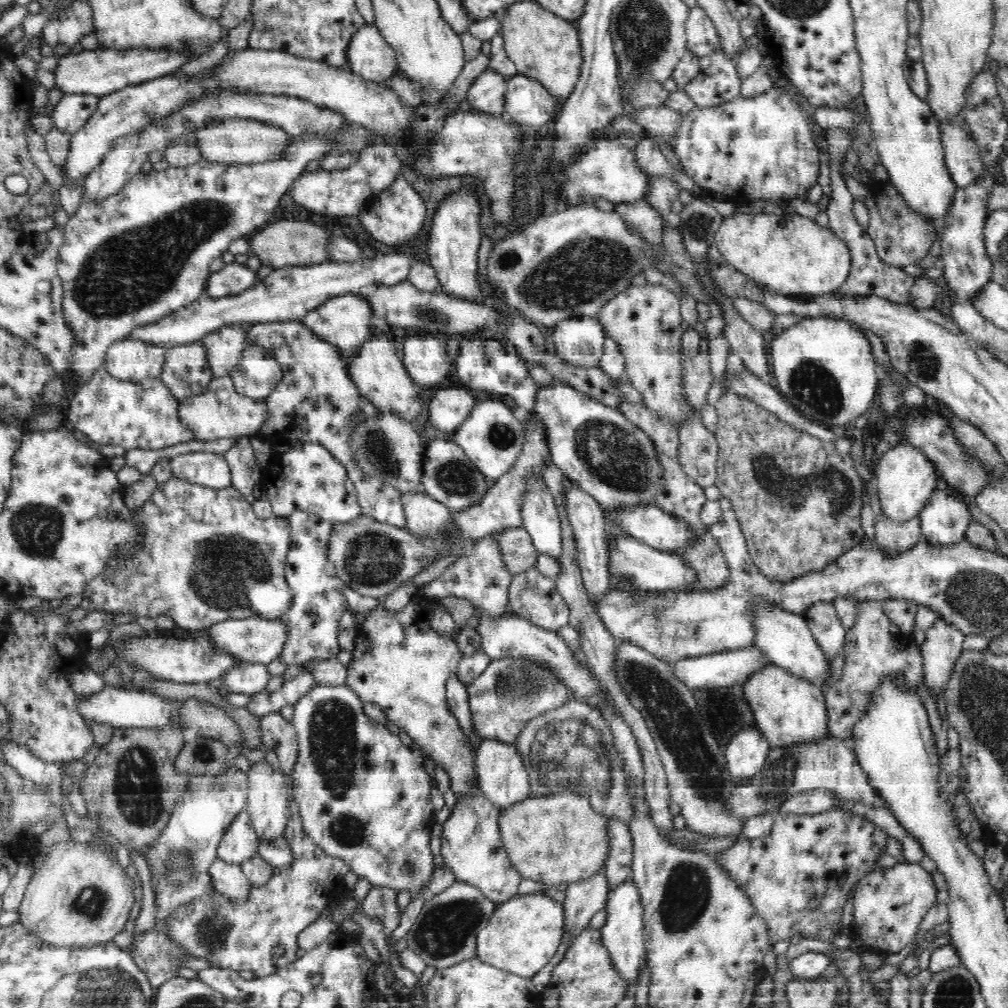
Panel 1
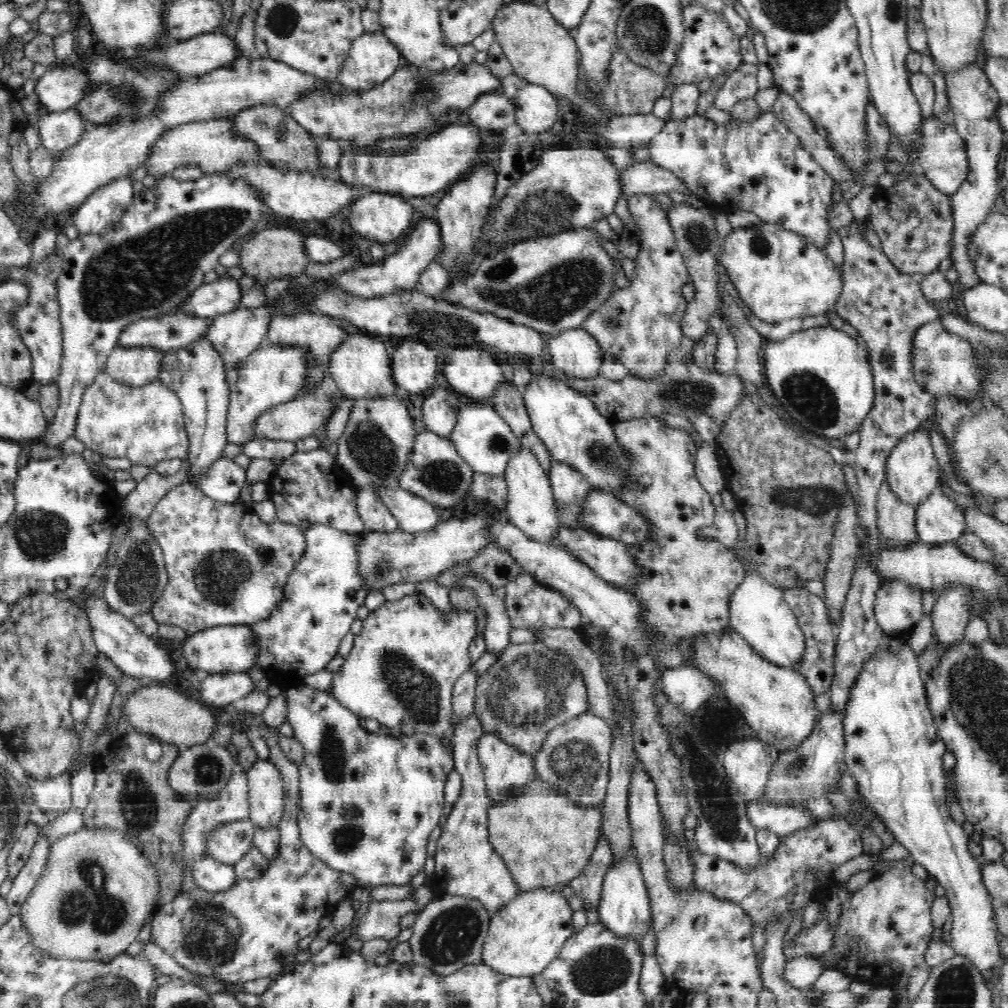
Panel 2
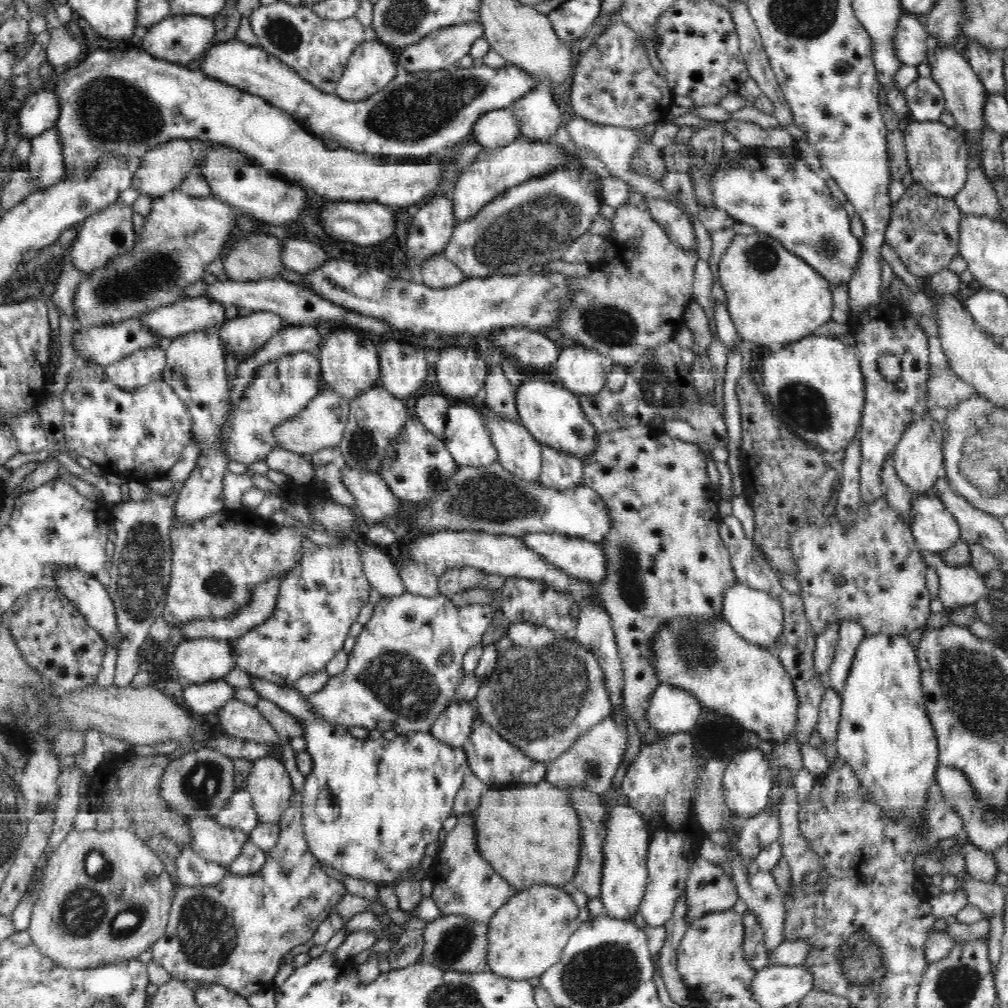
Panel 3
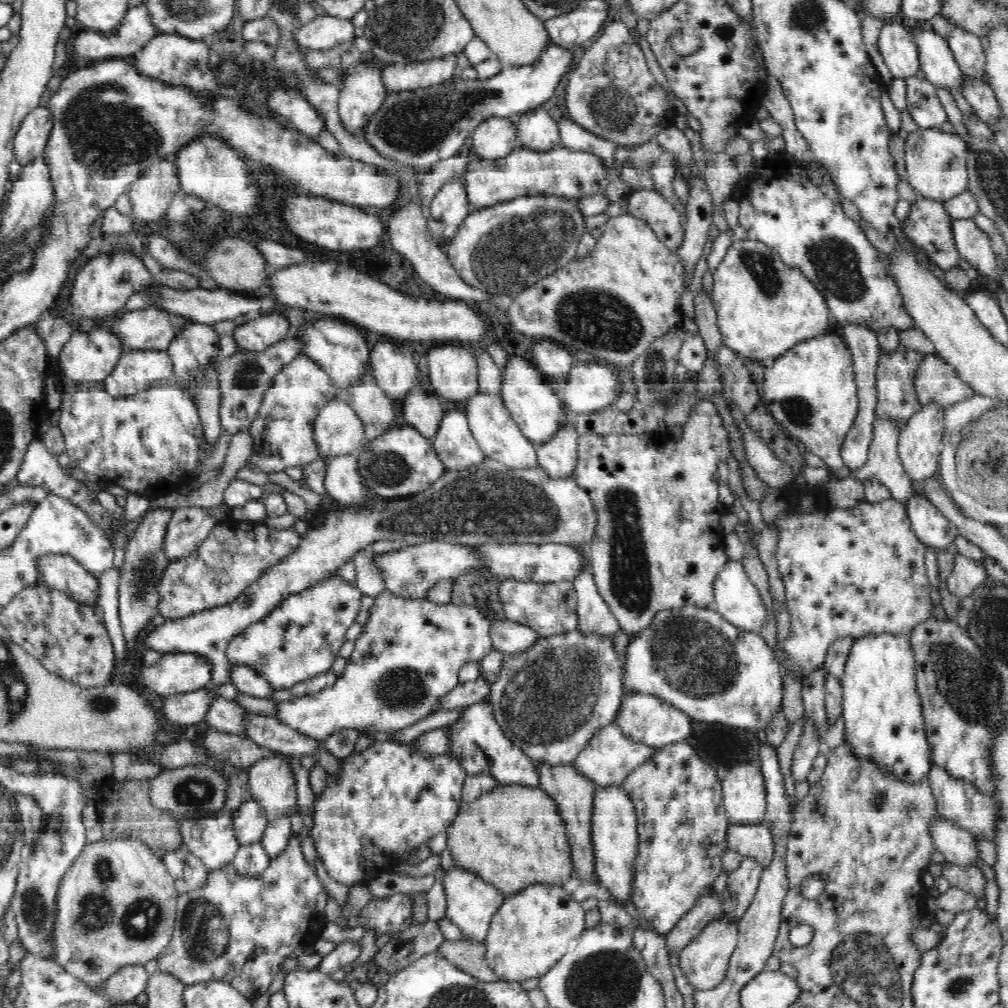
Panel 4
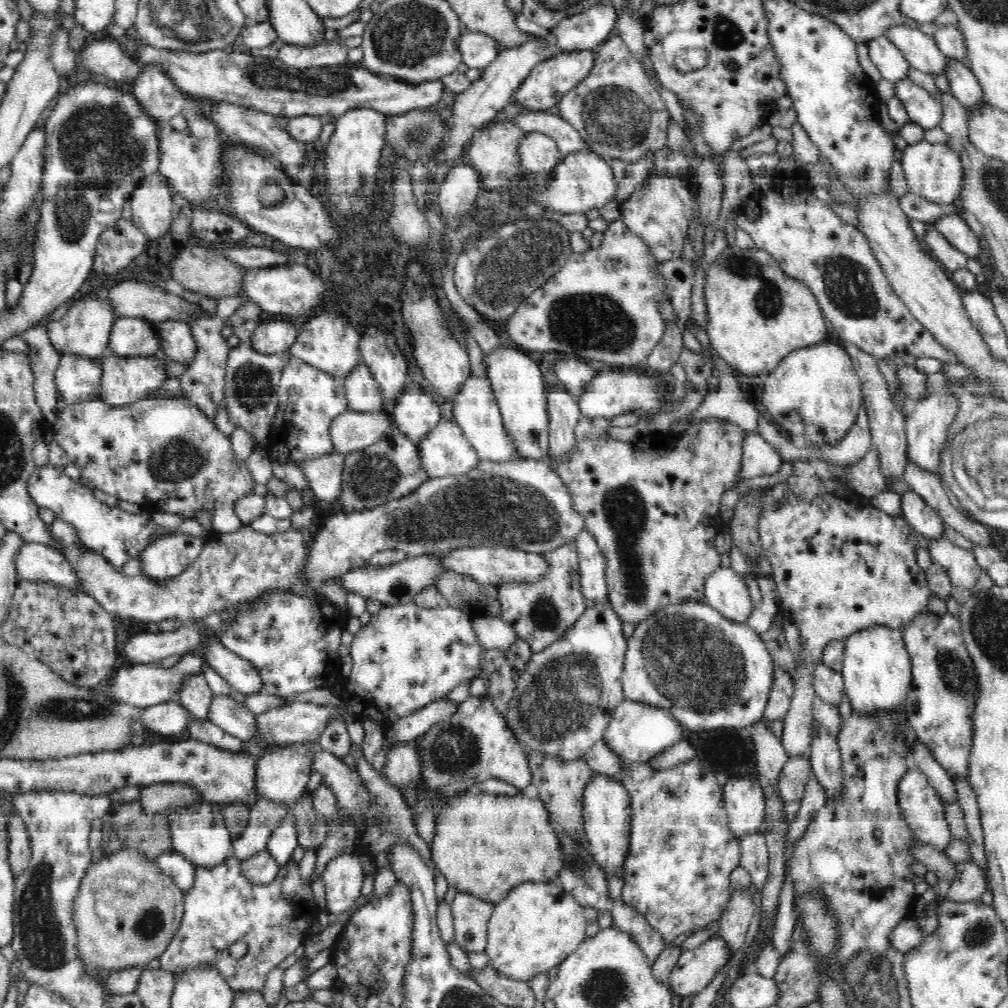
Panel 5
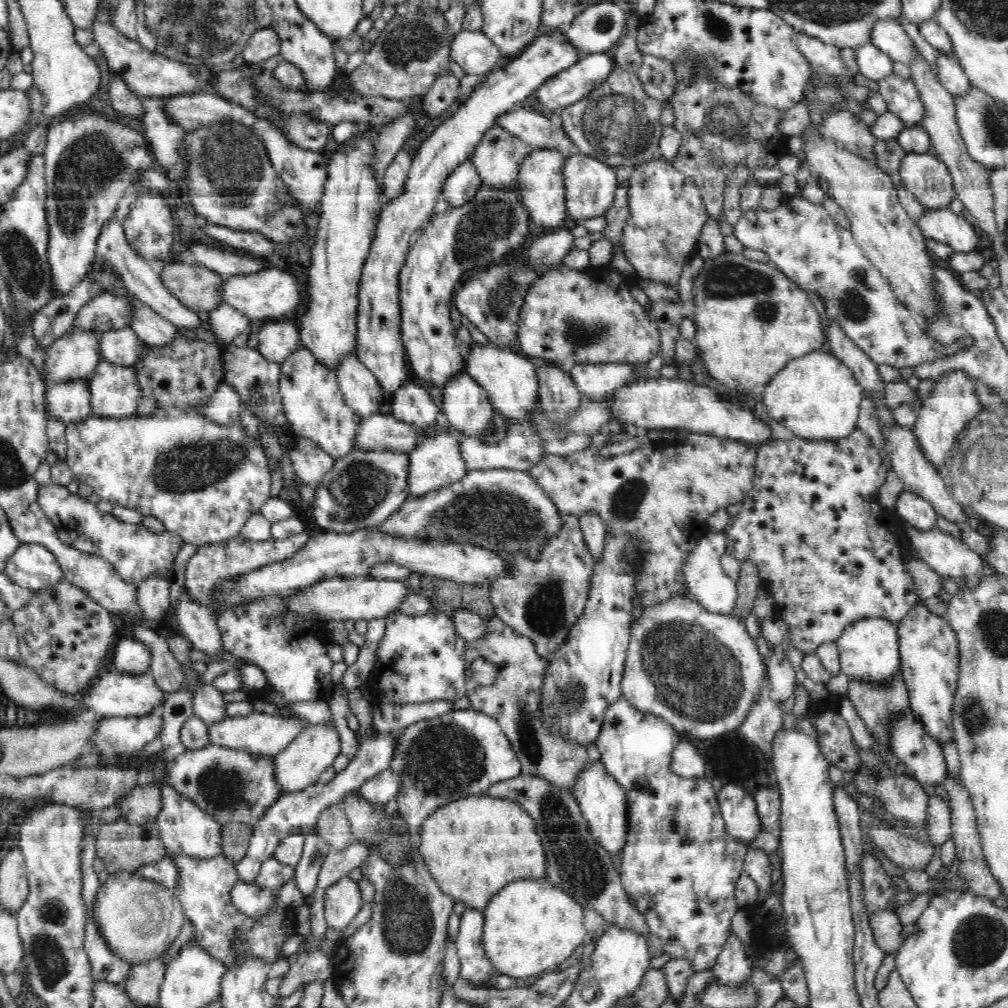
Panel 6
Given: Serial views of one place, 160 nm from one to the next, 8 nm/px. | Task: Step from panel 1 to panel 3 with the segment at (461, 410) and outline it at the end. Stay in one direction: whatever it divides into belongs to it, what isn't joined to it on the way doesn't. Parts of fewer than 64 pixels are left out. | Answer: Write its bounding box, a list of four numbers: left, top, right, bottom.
[413,393,451,440]

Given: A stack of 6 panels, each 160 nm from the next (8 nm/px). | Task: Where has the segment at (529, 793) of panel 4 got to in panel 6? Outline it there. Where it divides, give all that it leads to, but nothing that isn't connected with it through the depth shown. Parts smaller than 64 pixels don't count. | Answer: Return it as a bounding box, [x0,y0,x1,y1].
[417,794,546,910]

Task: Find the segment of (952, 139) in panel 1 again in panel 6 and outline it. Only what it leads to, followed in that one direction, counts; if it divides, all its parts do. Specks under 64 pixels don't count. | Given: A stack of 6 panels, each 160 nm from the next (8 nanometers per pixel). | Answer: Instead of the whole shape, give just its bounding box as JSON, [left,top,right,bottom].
[899,152,956,210]

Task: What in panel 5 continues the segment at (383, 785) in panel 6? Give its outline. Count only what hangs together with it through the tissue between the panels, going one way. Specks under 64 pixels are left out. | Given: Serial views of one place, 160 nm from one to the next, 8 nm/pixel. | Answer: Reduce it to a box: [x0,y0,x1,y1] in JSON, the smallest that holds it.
[380,740,421,792]

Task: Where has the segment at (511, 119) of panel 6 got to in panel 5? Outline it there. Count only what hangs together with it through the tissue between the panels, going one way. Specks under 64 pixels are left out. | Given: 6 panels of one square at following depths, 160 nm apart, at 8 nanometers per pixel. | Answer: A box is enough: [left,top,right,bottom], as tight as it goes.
[509,111,588,155]

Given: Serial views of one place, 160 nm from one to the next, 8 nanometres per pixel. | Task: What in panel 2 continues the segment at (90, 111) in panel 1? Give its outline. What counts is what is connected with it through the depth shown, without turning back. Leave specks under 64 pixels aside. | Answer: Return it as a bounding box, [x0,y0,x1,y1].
[36,108,86,160]

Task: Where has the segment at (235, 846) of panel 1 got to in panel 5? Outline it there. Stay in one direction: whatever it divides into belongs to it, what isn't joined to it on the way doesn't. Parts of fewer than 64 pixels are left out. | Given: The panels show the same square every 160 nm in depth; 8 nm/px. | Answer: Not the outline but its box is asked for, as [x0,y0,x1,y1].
[165,803,233,867]

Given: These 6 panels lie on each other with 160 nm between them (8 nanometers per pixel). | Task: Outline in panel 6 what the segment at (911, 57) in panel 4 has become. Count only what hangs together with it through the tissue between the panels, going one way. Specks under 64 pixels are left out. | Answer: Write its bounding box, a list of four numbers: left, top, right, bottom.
[855,42,894,82]

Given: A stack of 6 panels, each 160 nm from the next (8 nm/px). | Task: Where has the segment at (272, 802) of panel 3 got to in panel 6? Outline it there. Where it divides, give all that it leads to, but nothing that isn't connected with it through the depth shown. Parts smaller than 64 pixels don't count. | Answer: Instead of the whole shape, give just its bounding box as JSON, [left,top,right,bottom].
[272,721,340,794]

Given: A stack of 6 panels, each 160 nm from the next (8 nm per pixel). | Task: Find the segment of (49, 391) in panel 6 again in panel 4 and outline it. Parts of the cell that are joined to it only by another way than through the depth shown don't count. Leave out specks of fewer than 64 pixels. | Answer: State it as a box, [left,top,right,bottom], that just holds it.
[58,328,126,383]

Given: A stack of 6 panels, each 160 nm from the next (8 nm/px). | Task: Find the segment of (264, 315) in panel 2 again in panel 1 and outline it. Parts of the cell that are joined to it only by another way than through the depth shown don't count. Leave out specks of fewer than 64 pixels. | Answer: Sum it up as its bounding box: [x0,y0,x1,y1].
[201,323,251,378]

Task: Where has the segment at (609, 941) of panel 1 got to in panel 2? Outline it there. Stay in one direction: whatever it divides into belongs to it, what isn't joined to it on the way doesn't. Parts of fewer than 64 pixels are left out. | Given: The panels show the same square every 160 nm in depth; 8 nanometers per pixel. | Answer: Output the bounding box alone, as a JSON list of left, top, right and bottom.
[597,845,651,935]

